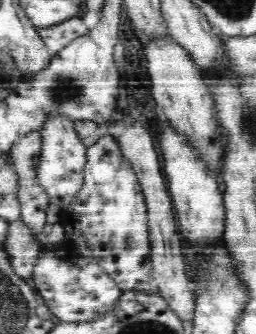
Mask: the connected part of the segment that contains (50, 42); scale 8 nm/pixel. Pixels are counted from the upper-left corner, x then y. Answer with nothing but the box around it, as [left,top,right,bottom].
[39,17,90,55]

